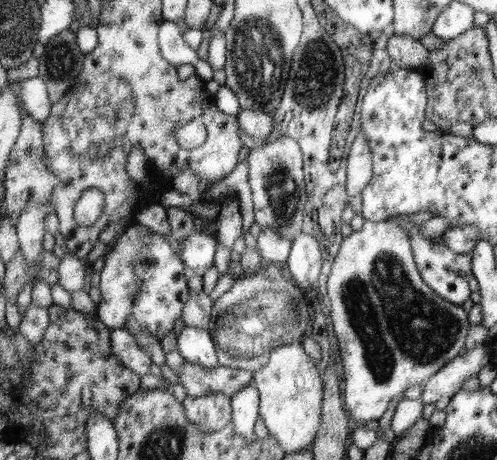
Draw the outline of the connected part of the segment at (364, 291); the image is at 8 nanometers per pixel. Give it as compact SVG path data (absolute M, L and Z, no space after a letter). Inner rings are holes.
M364 220L362 229L352 232L348 237L344 238L344 242L342 242L342 246L340 246L340 250L331 266L331 273L327 280L326 296L330 300L330 320L332 320L334 325L334 334L336 334L338 339L342 368L344 368L344 372L342 372L344 406L346 406L346 411L354 425L362 421L367 423L371 420L379 420L384 412L390 408L392 400L402 399L404 391L408 390L410 386L415 384L422 385L425 380L440 371L445 364L456 359L458 355L465 351L465 340L468 338L470 325L467 319L467 312L462 309L461 305L452 304L445 297L438 296L438 293L434 292L425 283L417 268L416 256L414 256L409 232L395 221L372 222Z

